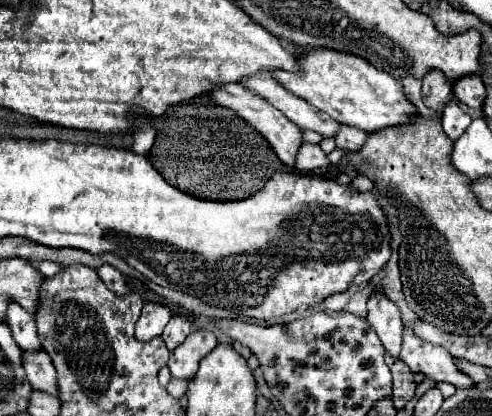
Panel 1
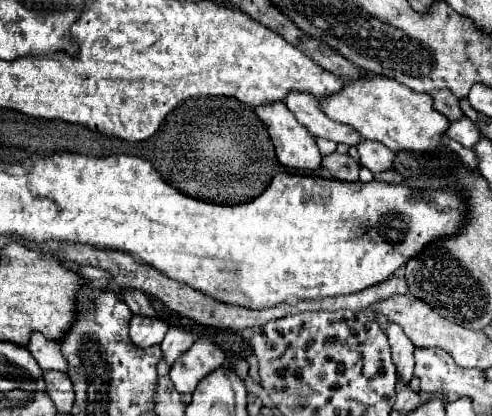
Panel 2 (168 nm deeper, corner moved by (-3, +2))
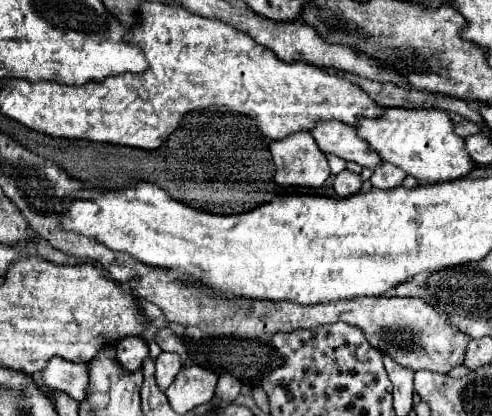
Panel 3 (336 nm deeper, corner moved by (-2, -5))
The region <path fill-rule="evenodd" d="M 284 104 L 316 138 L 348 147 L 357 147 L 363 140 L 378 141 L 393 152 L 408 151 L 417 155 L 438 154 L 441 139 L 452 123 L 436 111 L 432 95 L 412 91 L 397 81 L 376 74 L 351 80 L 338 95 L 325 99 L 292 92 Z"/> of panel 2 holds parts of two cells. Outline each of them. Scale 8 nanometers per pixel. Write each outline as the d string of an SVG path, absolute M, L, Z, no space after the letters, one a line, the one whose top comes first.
M367 74L347 82L338 95L321 99L323 112L338 123L354 127L363 140L378 141L393 152L408 151L417 155L438 154L442 137L451 120L434 108L432 95L412 91L397 81Z
M292 92L284 101L289 112L316 138L334 141L336 144L357 147L363 141L359 132L347 124L338 123L323 112L320 98L308 93Z

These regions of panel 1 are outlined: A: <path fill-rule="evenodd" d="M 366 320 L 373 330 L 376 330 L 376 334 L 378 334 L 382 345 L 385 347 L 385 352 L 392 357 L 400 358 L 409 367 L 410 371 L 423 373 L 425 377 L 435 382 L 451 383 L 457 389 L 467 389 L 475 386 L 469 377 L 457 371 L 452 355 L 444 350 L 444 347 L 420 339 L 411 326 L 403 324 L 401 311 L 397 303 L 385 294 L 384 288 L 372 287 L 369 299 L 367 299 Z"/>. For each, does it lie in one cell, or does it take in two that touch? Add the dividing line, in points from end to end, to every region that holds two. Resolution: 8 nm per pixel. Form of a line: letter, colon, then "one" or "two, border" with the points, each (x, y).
A: two, border (405, 326), (401, 334), (402, 342), (398, 353), (399, 357)

